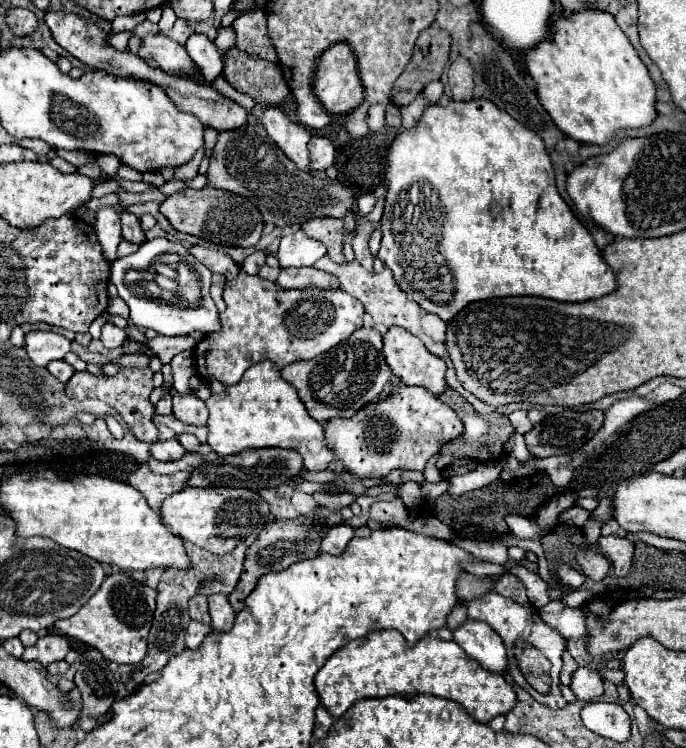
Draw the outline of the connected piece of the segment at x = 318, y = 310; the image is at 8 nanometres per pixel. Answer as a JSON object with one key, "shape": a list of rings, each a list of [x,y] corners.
{"shape":[[[246,272],[244,280],[226,282],[222,298],[226,302],[226,310],[220,316],[222,332],[198,342],[196,360],[202,378],[218,380],[224,386],[238,384],[242,374],[262,360],[272,360],[282,368],[298,360],[316,358],[358,330],[364,314],[360,300],[344,290],[282,290],[274,282]]]}

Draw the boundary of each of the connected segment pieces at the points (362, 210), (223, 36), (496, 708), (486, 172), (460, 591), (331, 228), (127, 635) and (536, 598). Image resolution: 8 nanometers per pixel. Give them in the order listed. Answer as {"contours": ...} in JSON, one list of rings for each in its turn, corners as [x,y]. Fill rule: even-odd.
{"contours":[[[[367,192],[358,198],[357,203],[360,215],[367,216],[374,208],[376,199],[372,192]]],[[[226,26],[226,28],[220,28],[218,30],[218,36],[216,36],[216,40],[214,40],[214,44],[216,44],[216,48],[224,54],[226,50],[230,50],[232,46],[234,46],[234,34],[232,34],[232,26]]],[[[380,630],[374,632],[374,636],[370,634],[366,638],[352,640],[352,644],[340,648],[316,674],[316,690],[322,706],[336,718],[340,718],[360,698],[384,698],[392,694],[434,694],[440,698],[450,698],[462,704],[478,722],[490,722],[494,716],[508,714],[516,706],[516,692],[512,684],[504,676],[496,676],[496,672],[480,668],[480,664],[476,664],[476,660],[472,660],[456,642],[424,636],[410,648],[396,630]]],[[[450,100],[446,106],[432,104],[424,110],[420,124],[410,132],[400,132],[390,146],[388,164],[386,164],[386,204],[382,216],[382,246],[380,246],[380,260],[392,270],[396,284],[426,312],[440,316],[444,322],[452,320],[462,308],[470,302],[488,300],[488,298],[506,298],[506,296],[540,296],[558,302],[586,302],[598,296],[606,296],[616,290],[616,276],[612,268],[600,256],[598,246],[594,244],[592,234],[578,222],[572,214],[568,204],[558,194],[554,182],[554,170],[550,156],[544,150],[544,142],[538,134],[516,122],[506,112],[498,110],[490,100],[470,100],[470,102],[454,102]]],[[[464,572],[456,580],[456,598],[460,602],[468,602],[472,598],[478,598],[478,596],[490,592],[492,584],[494,584],[492,578],[478,578],[478,576],[472,576],[472,574]]],[[[314,218],[310,222],[306,222],[302,226],[302,230],[322,242],[326,248],[328,248],[328,256],[336,262],[336,264],[344,264],[346,258],[342,254],[342,246],[346,242],[346,236],[344,236],[344,222],[342,220],[336,220],[336,218]]],[[[126,572],[110,574],[100,590],[68,620],[58,620],[54,628],[70,638],[76,638],[102,652],[104,658],[118,664],[138,664],[146,656],[146,636],[154,614],[156,590],[136,582]]],[[[516,564],[510,568],[510,574],[514,574],[524,586],[526,586],[526,592],[528,592],[528,598],[530,598],[530,604],[534,608],[542,608],[544,604],[550,602],[550,596],[548,596],[548,586],[546,582],[532,570],[524,568],[522,564]]]]}

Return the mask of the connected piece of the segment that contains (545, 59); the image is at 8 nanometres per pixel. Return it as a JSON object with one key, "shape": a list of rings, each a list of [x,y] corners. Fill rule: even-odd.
{"shape":[[[584,10],[558,18],[550,28],[550,36],[526,52],[526,68],[536,82],[544,110],[566,136],[578,142],[606,144],[618,130],[644,128],[656,118],[656,86],[638,52],[608,12]]]}

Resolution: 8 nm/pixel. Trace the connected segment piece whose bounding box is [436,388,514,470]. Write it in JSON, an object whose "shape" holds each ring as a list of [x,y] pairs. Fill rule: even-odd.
{"shape":[[[446,390],[444,394],[440,394],[438,396],[444,404],[448,404],[456,414],[458,414],[458,418],[462,420],[462,424],[464,424],[464,432],[462,432],[462,436],[458,438],[458,442],[456,444],[444,444],[444,448],[440,450],[442,452],[442,456],[440,456],[440,460],[438,460],[438,470],[444,470],[444,468],[448,468],[454,460],[458,460],[458,458],[470,458],[470,460],[476,460],[476,462],[496,462],[496,460],[500,460],[502,456],[504,456],[504,444],[508,442],[508,438],[514,434],[514,426],[512,426],[512,422],[508,420],[508,416],[504,416],[504,414],[496,414],[496,412],[492,412],[492,414],[486,414],[486,416],[480,416],[480,414],[476,414],[476,410],[472,408],[472,404],[470,402],[466,402],[460,394],[456,394],[456,390]]]}

